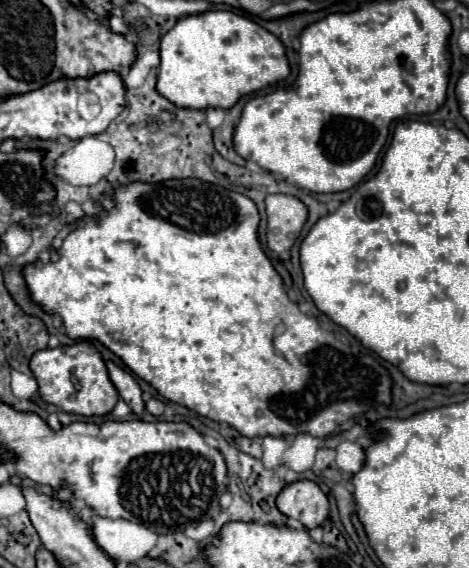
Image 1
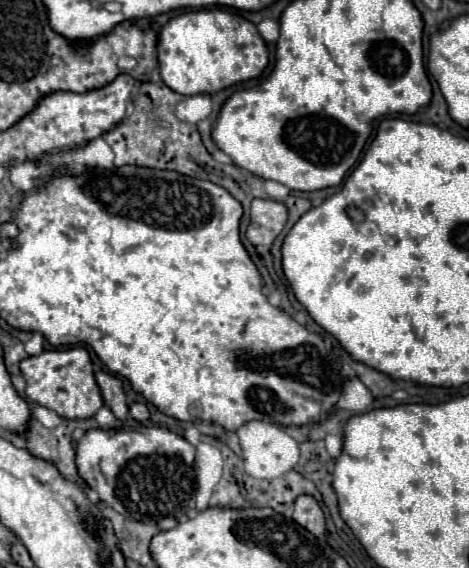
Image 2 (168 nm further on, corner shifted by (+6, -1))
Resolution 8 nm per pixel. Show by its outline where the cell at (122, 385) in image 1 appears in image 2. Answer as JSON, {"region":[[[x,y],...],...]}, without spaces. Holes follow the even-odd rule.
{"region":[[[100,370],[96,374],[96,380],[98,380],[98,386],[102,390],[104,404],[114,412],[114,416],[118,420],[124,420],[128,416],[128,404],[126,404],[126,394],[124,394],[122,382],[104,370]]]}

